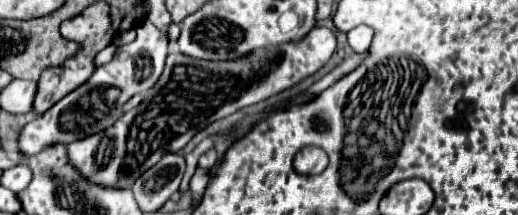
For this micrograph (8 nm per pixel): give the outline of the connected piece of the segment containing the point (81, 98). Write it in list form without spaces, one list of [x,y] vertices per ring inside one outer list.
[[[142,23],[136,29],[136,39],[128,45],[118,47],[110,63],[98,67],[86,83],[68,93],[46,113],[38,115],[34,121],[24,125],[22,133],[18,135],[18,151],[24,153],[24,157],[30,157],[32,153],[38,153],[46,145],[56,143],[70,145],[72,141],[78,141],[78,137],[88,137],[108,129],[118,121],[118,117],[122,115],[122,105],[132,95],[144,93],[158,81],[164,69],[166,55],[168,55],[168,35],[152,23]]]

